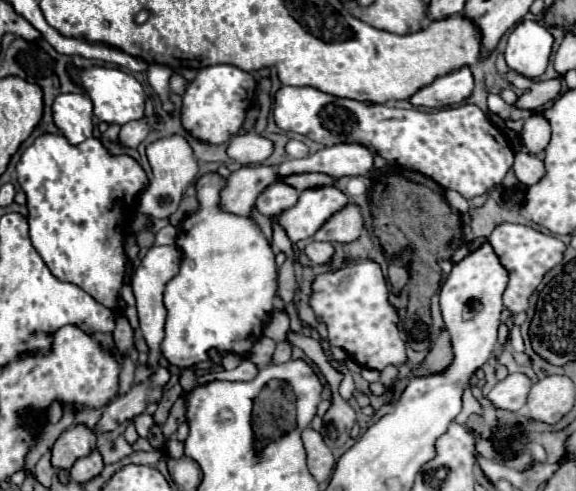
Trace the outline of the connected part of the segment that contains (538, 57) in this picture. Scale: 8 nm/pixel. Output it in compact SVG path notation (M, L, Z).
M519 21L509 33L505 59L509 69L533 79L545 73L553 49L553 35L537 21Z

